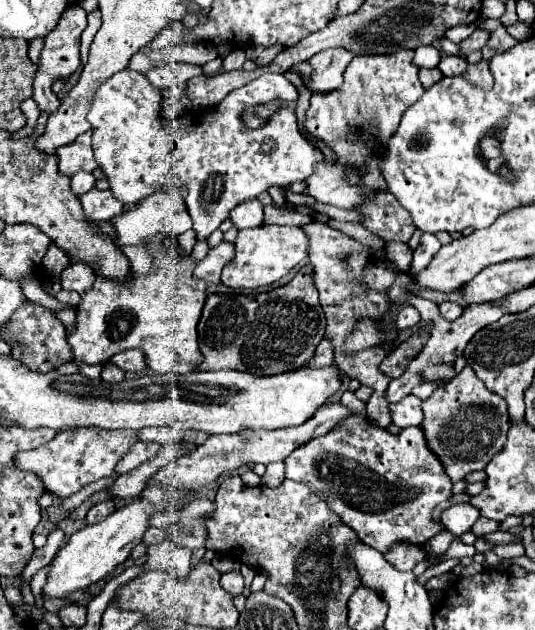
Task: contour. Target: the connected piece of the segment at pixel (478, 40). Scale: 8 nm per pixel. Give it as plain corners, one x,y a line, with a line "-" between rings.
476,28
466,40
462,40
462,42
458,44
458,46
460,46
460,54
466,58
468,54
472,54
472,52
476,52
476,50
482,50
484,44
488,42
488,36
490,36
488,30

